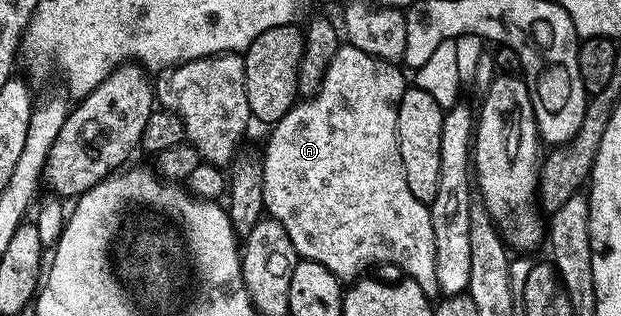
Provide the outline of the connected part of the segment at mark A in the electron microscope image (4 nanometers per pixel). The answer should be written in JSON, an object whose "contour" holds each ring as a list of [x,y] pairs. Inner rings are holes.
{"contour":[[[348,43],[342,44],[335,51],[331,63],[321,80],[319,91],[314,97],[301,99],[294,104],[292,109],[272,126],[269,142],[263,148],[263,199],[265,200],[265,213],[274,217],[279,223],[283,223],[283,231],[291,239],[298,258],[323,263],[327,271],[334,273],[339,279],[353,279],[364,265],[373,265],[376,261],[386,261],[389,265],[398,265],[408,280],[419,283],[419,287],[431,299],[438,296],[437,280],[435,279],[435,231],[431,231],[431,215],[426,202],[415,199],[411,195],[411,187],[407,187],[407,179],[403,171],[403,159],[399,155],[399,143],[397,142],[397,108],[403,99],[407,88],[406,74],[391,61],[384,61],[378,57],[367,55],[367,51],[359,51],[359,47]]]}

